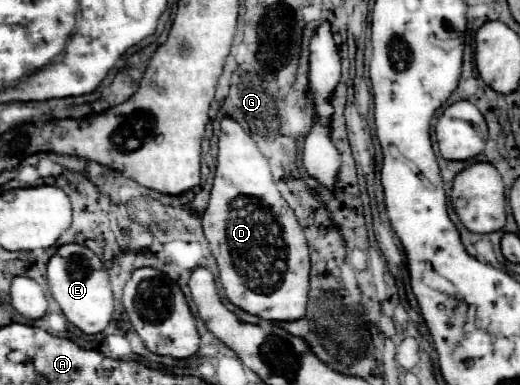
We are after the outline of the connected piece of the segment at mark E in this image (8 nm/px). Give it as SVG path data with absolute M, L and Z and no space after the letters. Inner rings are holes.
M79 243L57 247L55 255L49 259L47 275L53 299L59 303L61 311L75 327L93 335L101 333L109 325L113 315L113 295L111 295L109 275L101 259L91 249Z

